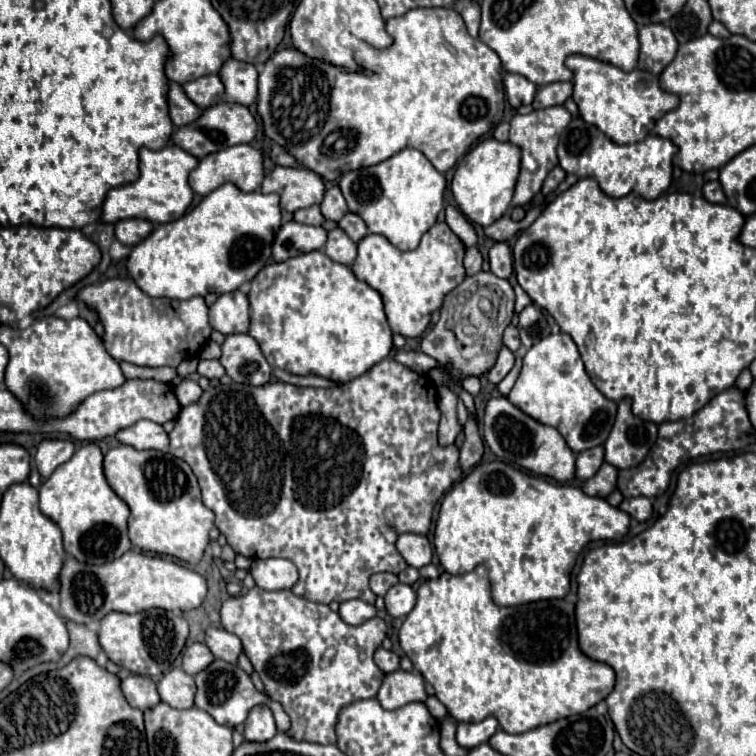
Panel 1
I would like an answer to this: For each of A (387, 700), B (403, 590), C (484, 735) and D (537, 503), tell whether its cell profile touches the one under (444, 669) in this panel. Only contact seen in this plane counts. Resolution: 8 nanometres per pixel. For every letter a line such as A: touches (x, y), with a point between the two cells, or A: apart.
A: touches (421, 674)
B: touches (415, 602)
C: touches (481, 720)
D: touches (490, 587)

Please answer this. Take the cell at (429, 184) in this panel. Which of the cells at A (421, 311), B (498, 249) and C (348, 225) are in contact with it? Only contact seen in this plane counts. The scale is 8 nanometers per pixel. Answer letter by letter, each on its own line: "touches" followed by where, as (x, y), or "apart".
A: touches (396, 245)
B: apart
C: touches (361, 219)

